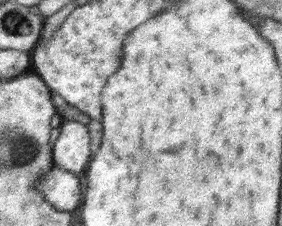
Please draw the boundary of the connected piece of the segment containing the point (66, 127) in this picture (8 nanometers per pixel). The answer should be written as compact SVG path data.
M65 120L60 126L60 134L52 143L54 166L79 175L91 161L90 135L86 124Z

